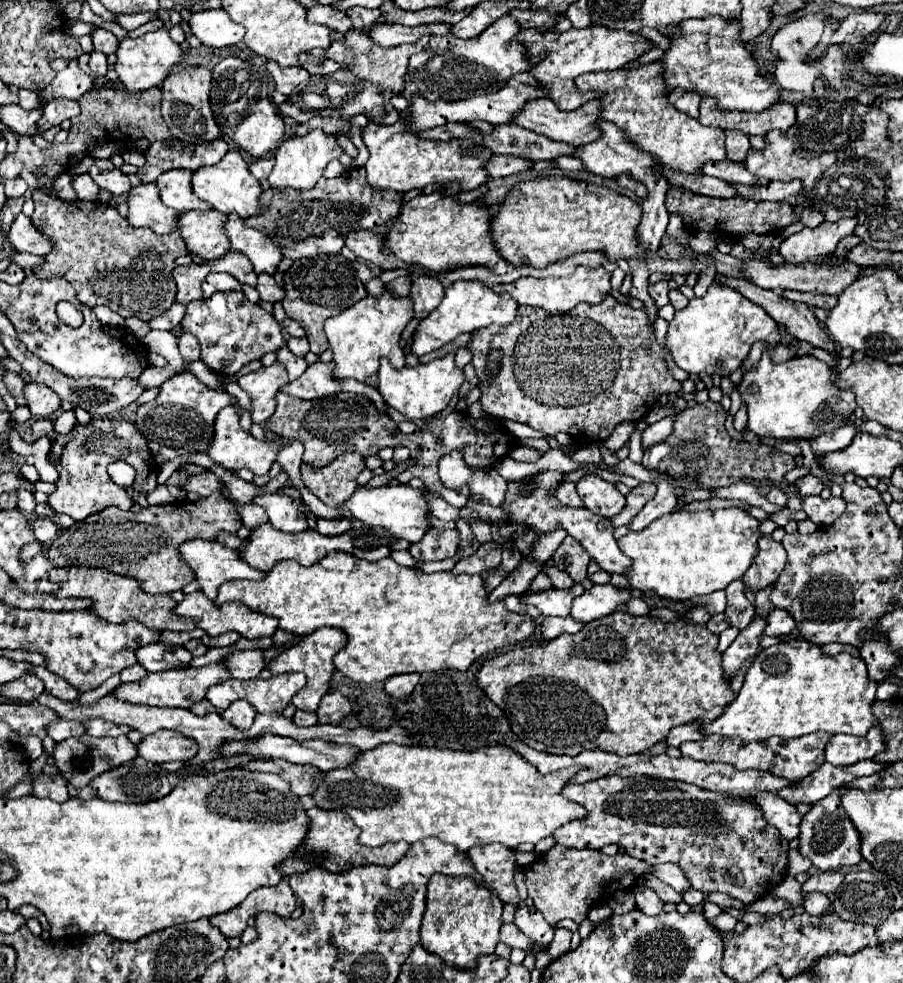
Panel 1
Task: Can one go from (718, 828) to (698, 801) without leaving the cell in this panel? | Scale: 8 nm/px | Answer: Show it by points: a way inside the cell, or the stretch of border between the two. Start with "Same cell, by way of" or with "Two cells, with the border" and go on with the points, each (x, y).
Same cell, by way of (706, 814)

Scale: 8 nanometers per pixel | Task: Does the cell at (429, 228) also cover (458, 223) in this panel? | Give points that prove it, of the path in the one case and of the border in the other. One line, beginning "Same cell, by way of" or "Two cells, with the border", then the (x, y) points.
Same cell, by way of (435, 226), (441, 236)

